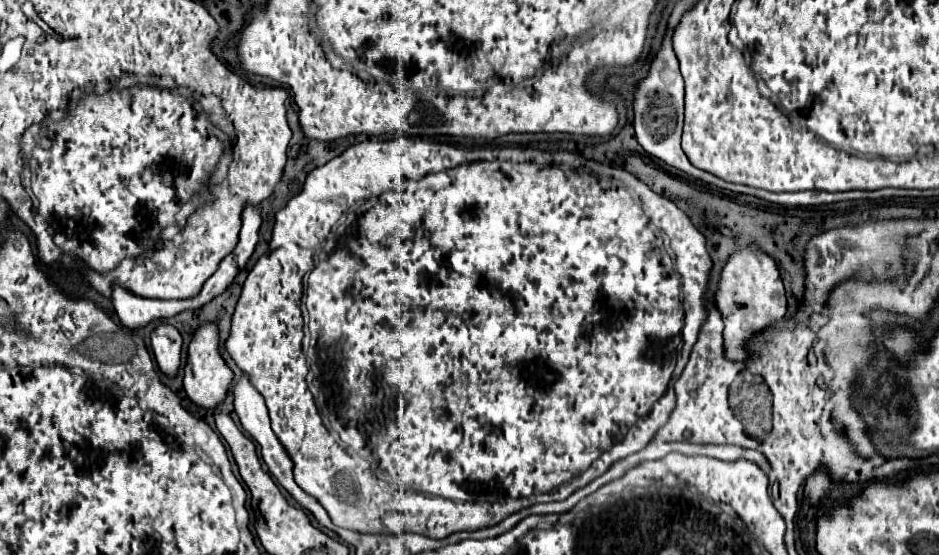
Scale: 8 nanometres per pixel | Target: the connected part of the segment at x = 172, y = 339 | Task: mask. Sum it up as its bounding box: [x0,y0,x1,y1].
[151,324,183,378]

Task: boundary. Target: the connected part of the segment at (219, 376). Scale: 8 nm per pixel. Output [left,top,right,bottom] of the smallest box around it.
[185,324,233,410]

